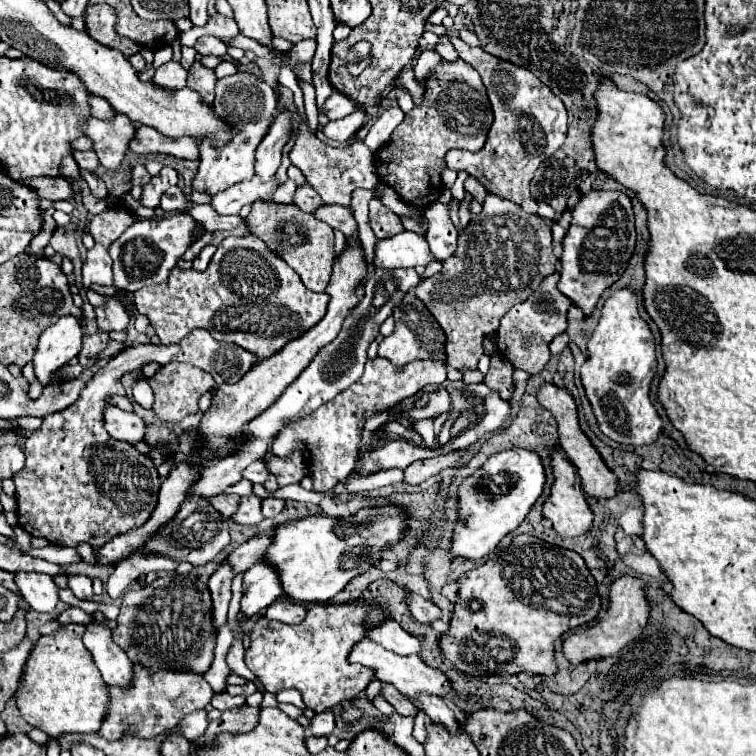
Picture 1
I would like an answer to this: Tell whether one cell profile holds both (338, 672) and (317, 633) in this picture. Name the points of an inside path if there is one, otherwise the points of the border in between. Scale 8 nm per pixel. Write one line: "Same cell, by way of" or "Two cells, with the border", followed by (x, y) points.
Same cell, by way of (335, 674)

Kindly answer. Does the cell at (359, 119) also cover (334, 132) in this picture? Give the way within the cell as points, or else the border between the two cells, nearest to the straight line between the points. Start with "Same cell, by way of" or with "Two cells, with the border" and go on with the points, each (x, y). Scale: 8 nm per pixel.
Same cell, by way of (348, 130)

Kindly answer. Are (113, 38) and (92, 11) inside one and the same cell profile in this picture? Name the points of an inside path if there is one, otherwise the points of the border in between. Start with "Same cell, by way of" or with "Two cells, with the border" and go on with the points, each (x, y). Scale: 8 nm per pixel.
Same cell, by way of (103, 37)

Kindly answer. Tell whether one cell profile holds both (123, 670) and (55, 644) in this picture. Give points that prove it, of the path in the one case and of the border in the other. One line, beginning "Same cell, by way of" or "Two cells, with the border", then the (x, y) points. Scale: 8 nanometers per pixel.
Two cells, with the border (86, 626), (83, 644), (93, 653), (94, 663), (97, 664), (101, 676), (110, 687)

